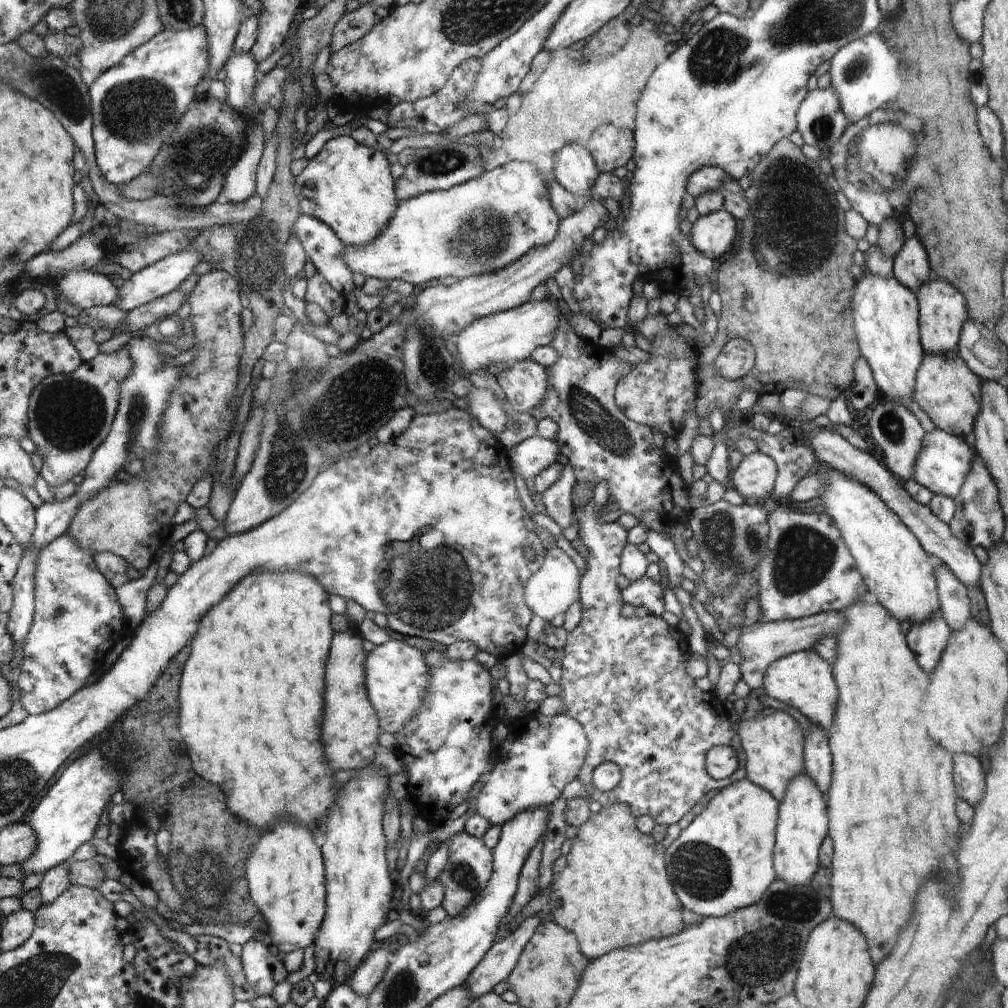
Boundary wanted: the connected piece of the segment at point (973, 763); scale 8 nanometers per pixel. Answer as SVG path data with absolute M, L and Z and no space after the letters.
M970 754L952 755L954 758L954 780L958 780L958 792L968 804L976 804L986 790L984 772L980 762Z

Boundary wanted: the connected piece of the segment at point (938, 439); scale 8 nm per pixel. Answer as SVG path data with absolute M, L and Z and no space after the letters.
M936 427L923 439L923 450L918 455L917 464L914 467L913 479L931 490L934 495L946 495L955 499L961 494L973 474L973 466L977 460L977 452L971 445L970 439L954 436Z

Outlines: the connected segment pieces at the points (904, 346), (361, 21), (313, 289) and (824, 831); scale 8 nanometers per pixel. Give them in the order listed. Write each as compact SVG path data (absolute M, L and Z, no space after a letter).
M865 271L854 292L853 314L861 353L872 370L880 395L898 400L913 398L917 374L925 360L917 293L898 284L895 278L880 278Z
M366 3L352 12L343 14L332 33L332 42L329 44L330 54L334 52L338 54L342 48L366 36L380 22L381 18L375 13L378 8L378 5Z
M318 272L307 279L307 290L303 300L318 304L330 319L345 311L344 294L336 292Z
M803 772L790 783L785 799L780 802L778 824L776 825L776 842L774 845L774 868L778 880L794 886L811 884L820 862L821 846L829 834L829 809L825 796L814 779Z

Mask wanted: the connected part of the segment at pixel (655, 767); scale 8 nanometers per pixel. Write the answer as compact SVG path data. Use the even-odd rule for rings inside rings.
M591 499L584 506L578 506L574 508L572 512L572 522L578 523L579 531L578 536L582 542L582 545L588 547L588 558L586 558L586 568L582 574L581 580L581 620L579 624L572 631L567 632L566 645L564 648L564 655L562 659L562 678L560 678L560 702L564 706L564 715L574 718L576 722L582 724L586 738L588 738L588 754L586 754L585 764L582 765L582 768L578 770L577 778L582 782L582 786L586 788L586 792L590 794L591 801L596 807L610 806L610 804L626 804L628 808L631 808L634 816L644 816L648 815L655 824L664 824L664 826L670 826L671 824L676 824L685 814L688 814L691 809L702 808L706 801L709 799L710 794L714 794L714 790L722 790L724 786L730 786L742 780L746 776L745 764L746 756L745 750L740 746L741 738L738 738L738 734L730 728L732 722L730 722L730 714L724 706L724 703L714 690L702 691L696 688L692 676L688 676L688 672L684 672L684 660L686 660L686 652L688 650L688 640L686 640L686 634L684 634L677 627L672 628L668 626L662 616L656 616L653 614L648 614L648 616L639 617L638 615L632 615L632 618L624 618L620 614L620 608L622 608L622 592L618 590L616 586L616 576L620 574L618 572L618 564L621 564L621 555L624 553L626 544L626 528L622 528L617 521L614 522L604 522L601 523L599 519L608 514L610 510L614 508L611 501L602 506L596 506L596 502ZM716 746L730 746L738 758L738 770L732 774L732 776L726 777L725 779L715 779L708 774L706 770L706 754L708 750ZM603 762L611 762L618 765L621 772L621 779L618 782L616 788L608 790L606 792L600 792L596 786L591 784L592 773L594 768L598 764Z

